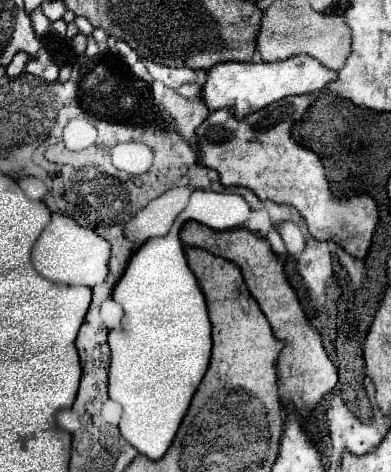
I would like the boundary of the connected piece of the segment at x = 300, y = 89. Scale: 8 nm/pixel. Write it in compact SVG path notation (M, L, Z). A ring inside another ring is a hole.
M300 54L292 56L280 62L226 62L216 64L212 70L208 70L208 80L204 84L204 102L210 110L220 108L232 108L236 118L244 118L252 112L258 112L266 108L272 102L278 102L286 96L300 96L300 94L312 94L320 92L328 82L336 80L338 74L324 64L320 64L316 58Z

